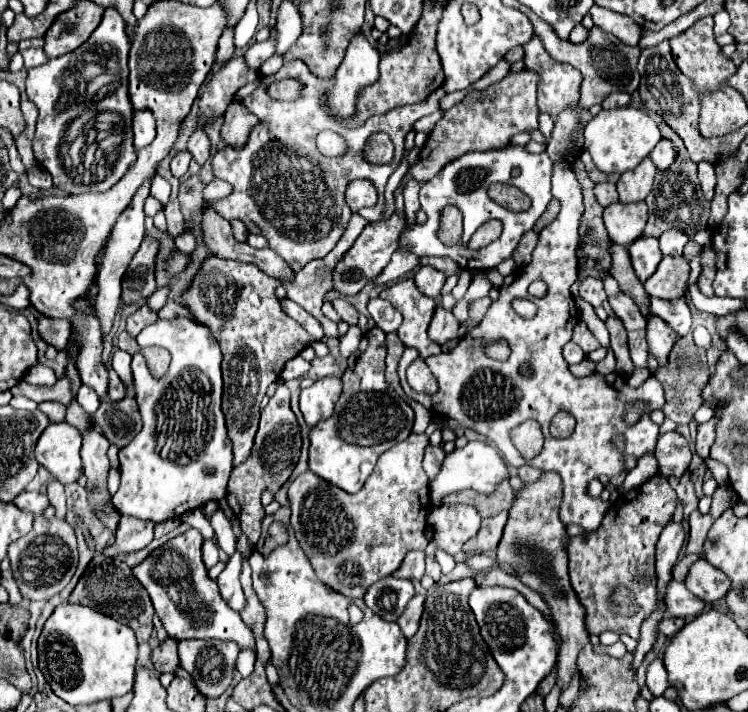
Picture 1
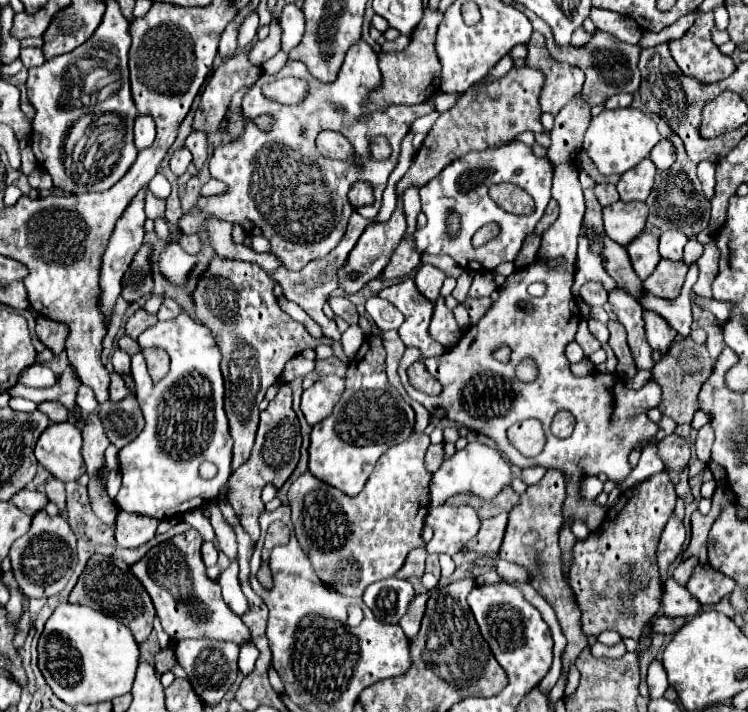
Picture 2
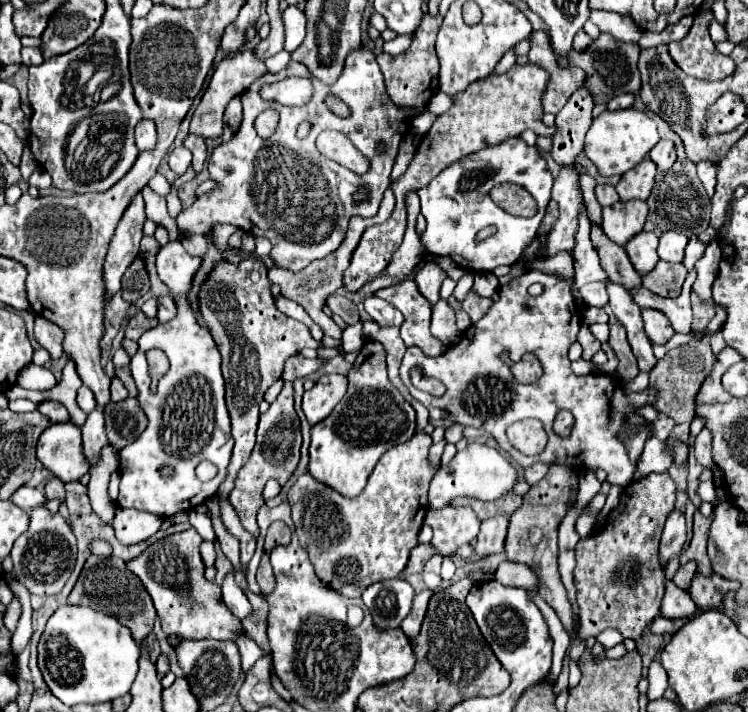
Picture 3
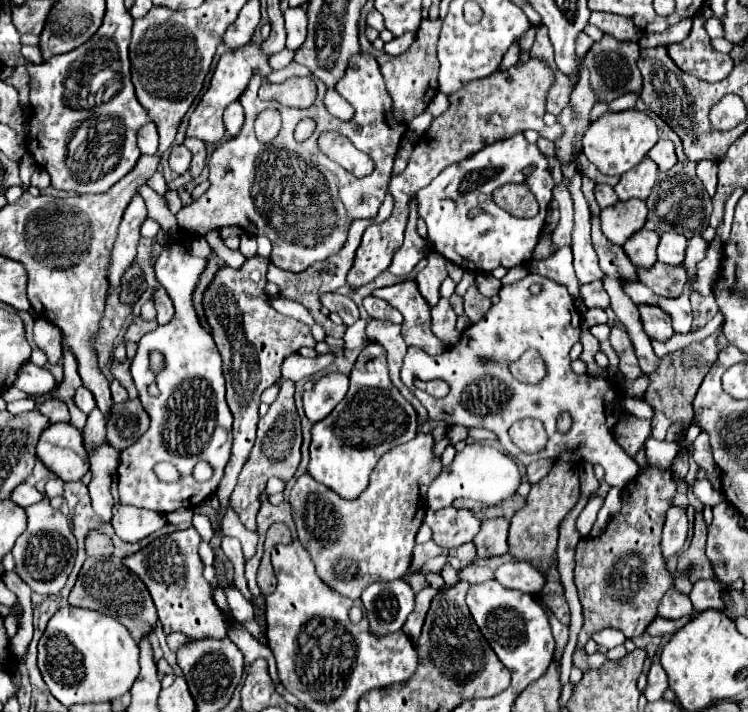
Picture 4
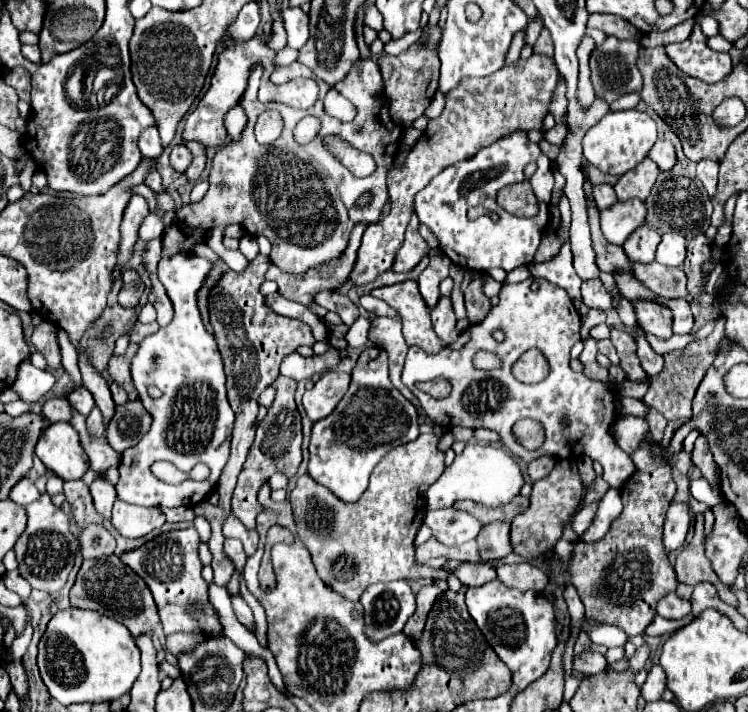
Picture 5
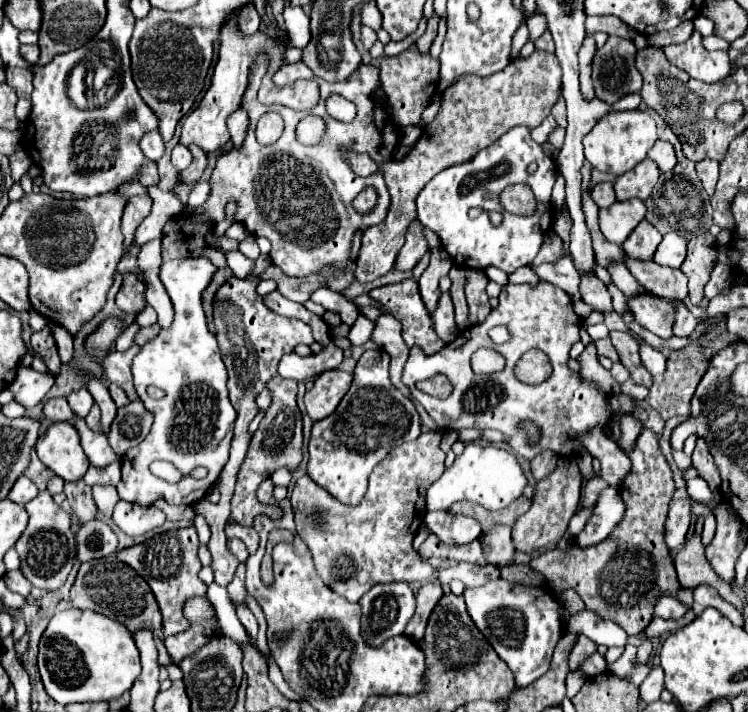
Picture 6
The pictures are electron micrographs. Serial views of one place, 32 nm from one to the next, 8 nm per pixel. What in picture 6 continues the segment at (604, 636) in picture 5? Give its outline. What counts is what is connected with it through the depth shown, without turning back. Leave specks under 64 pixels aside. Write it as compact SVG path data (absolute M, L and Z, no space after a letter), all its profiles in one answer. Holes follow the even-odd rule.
M582 610L578 616L572 616L568 622L568 632L574 634L584 634L588 636L594 644L604 644L604 646L626 646L628 634L614 622L598 618L594 612Z

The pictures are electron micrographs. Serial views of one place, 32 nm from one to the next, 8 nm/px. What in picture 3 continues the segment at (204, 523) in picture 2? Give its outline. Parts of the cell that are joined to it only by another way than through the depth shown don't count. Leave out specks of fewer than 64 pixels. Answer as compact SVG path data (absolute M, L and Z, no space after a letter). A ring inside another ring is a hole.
M190 510L190 512L188 512L188 522L198 530L198 534L200 534L204 540L210 540L210 542L216 540L216 534L214 534L214 530L212 530L210 516L208 516L208 514Z

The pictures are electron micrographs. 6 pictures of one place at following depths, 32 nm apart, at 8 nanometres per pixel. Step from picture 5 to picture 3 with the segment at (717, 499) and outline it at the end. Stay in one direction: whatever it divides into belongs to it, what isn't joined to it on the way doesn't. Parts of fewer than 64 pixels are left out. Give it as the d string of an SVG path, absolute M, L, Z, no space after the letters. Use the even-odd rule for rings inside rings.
M702 480L700 482L700 486L698 486L698 494L700 494L700 498L702 500L706 500L706 502L710 502L710 504L714 504L716 502L716 488L714 488L714 482L712 480Z

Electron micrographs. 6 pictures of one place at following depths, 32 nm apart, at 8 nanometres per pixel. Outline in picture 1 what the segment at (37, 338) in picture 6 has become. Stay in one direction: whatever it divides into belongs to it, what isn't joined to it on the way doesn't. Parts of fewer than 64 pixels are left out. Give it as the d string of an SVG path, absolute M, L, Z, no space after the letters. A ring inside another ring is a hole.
M40 316L40 324L38 324L38 330L40 330L40 336L56 346L58 350L64 350L66 344L68 344L68 338L70 338L70 330L72 330L72 324L68 324L68 320L64 318L48 318L48 316Z

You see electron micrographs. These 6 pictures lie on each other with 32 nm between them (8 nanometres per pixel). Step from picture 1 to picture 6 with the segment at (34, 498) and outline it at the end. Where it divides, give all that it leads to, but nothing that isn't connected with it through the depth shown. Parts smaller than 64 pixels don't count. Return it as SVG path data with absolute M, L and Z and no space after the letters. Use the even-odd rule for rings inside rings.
M20 476L20 480L16 480L16 484L12 486L8 498L10 498L12 502L24 506L24 504L28 504L30 500L34 500L36 494L38 494L38 488L34 486L34 482L28 480L26 476Z

